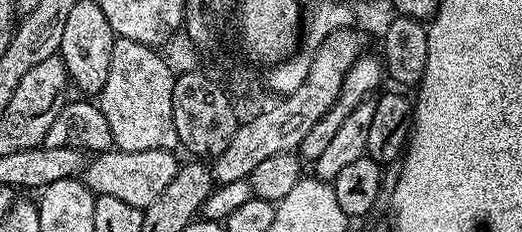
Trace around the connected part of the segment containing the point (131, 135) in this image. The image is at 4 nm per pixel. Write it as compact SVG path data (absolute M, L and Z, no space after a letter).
M117 37L112 54L110 55L110 75L106 75L106 87L102 87L102 91L98 95L98 104L102 115L106 115L106 123L110 123L110 135L112 136L113 146L122 151L158 151L159 149L175 150L180 145L178 139L178 131L174 131L174 107L172 106L172 96L174 95L174 83L176 77L172 69L159 57L157 50L142 43L134 43L134 39L126 39L125 37Z

